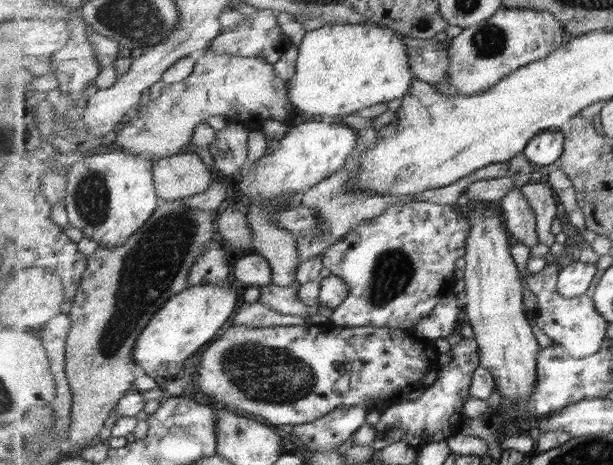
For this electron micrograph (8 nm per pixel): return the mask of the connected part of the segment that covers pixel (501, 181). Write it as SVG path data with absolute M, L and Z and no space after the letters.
M508 176L473 182L462 193L462 204L476 201L501 202L514 186L515 180Z

